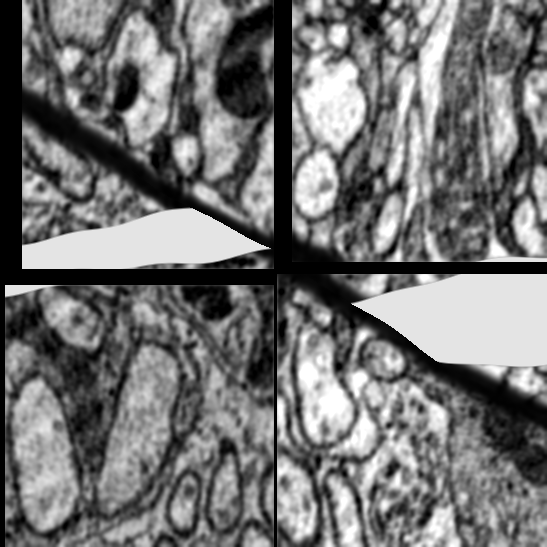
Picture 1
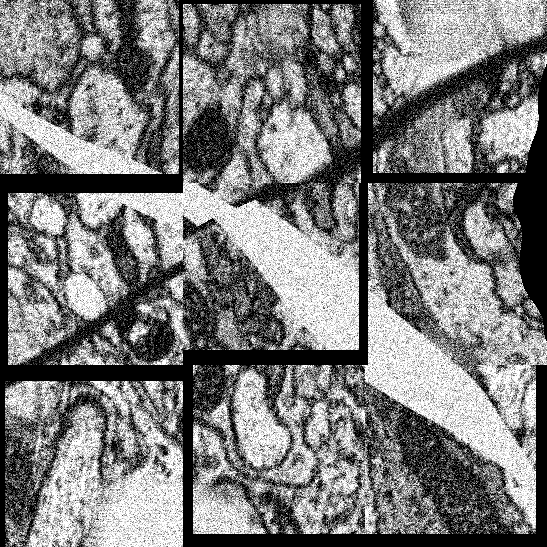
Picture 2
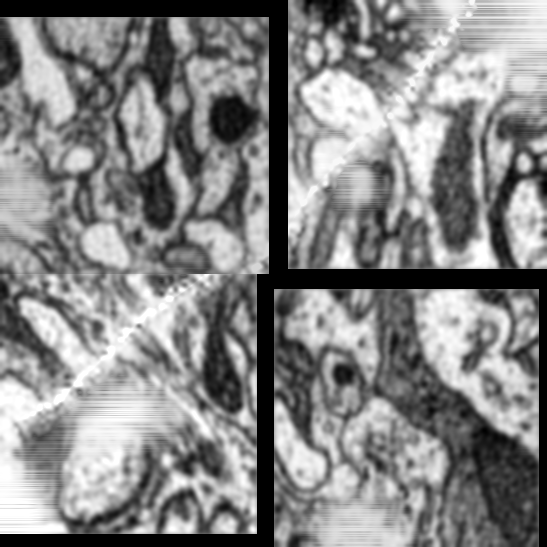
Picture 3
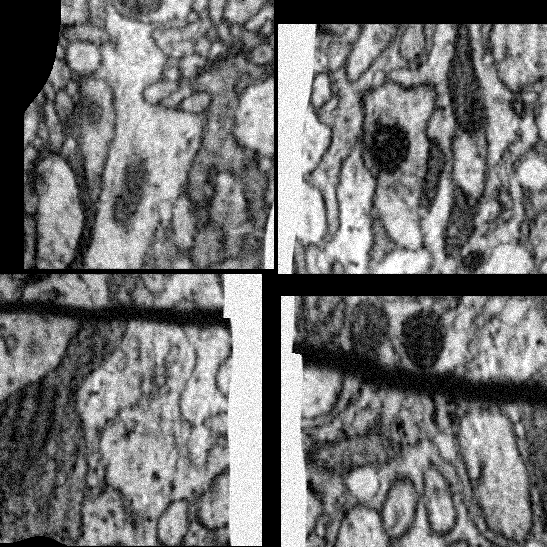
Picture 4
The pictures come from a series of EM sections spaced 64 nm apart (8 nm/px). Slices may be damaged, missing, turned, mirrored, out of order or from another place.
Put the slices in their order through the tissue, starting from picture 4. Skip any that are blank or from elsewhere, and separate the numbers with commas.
4, 3, 2, 1

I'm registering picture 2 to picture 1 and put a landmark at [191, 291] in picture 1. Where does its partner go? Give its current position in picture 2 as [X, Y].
[125, 324]

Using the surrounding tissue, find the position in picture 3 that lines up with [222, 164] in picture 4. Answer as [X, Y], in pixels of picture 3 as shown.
[366, 162]

